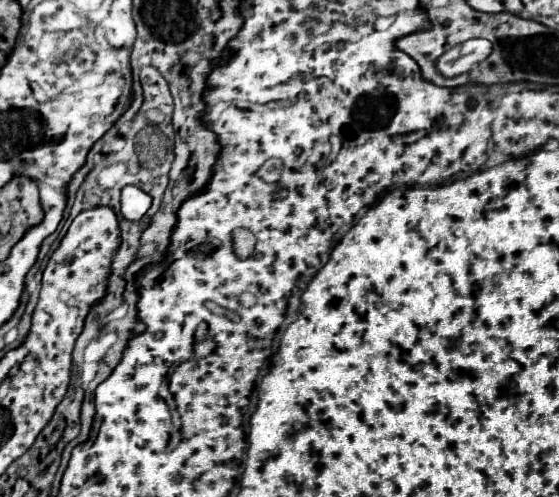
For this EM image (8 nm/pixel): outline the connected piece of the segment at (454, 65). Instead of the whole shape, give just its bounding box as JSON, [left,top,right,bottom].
[437,39,491,77]

